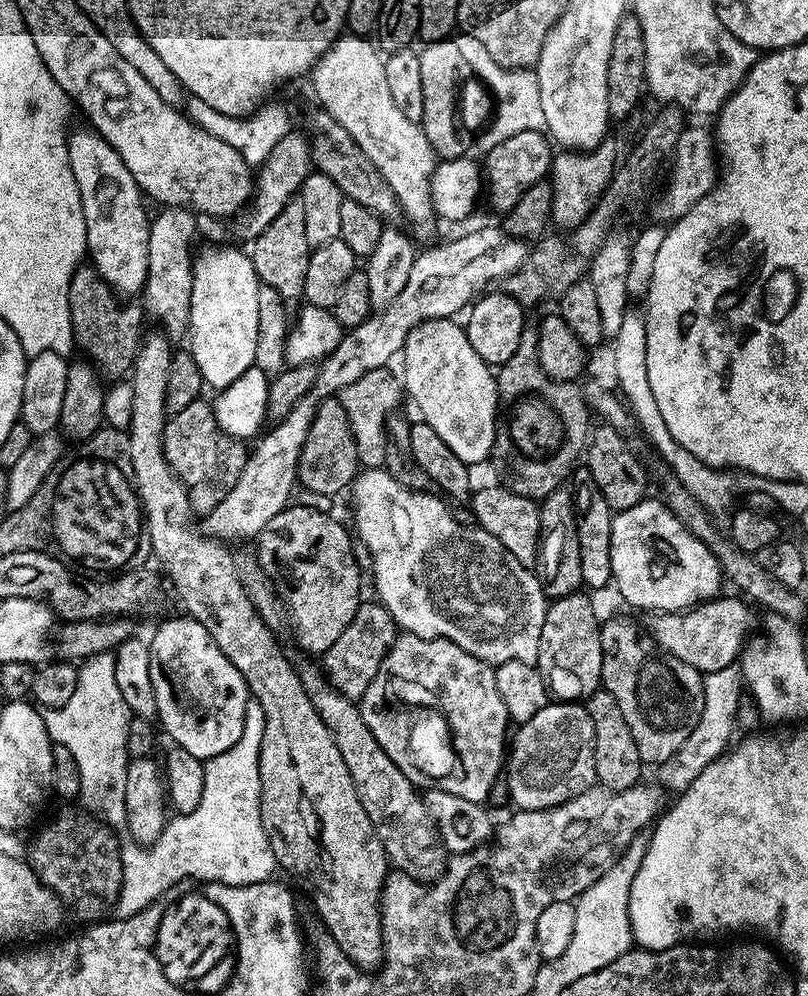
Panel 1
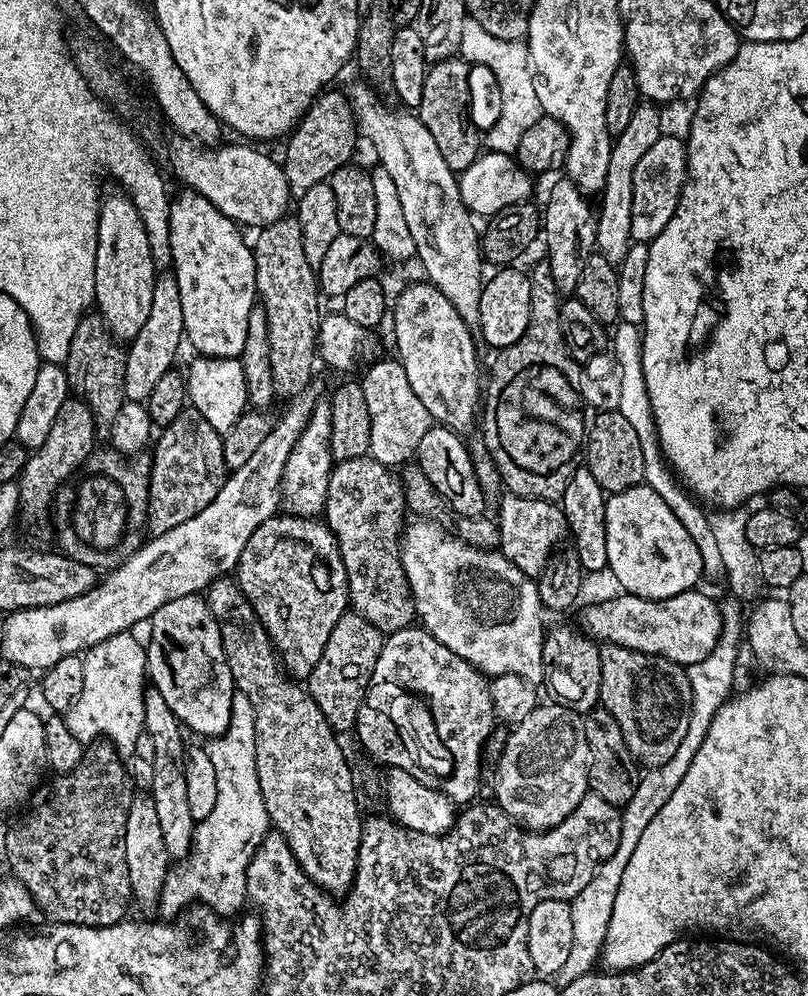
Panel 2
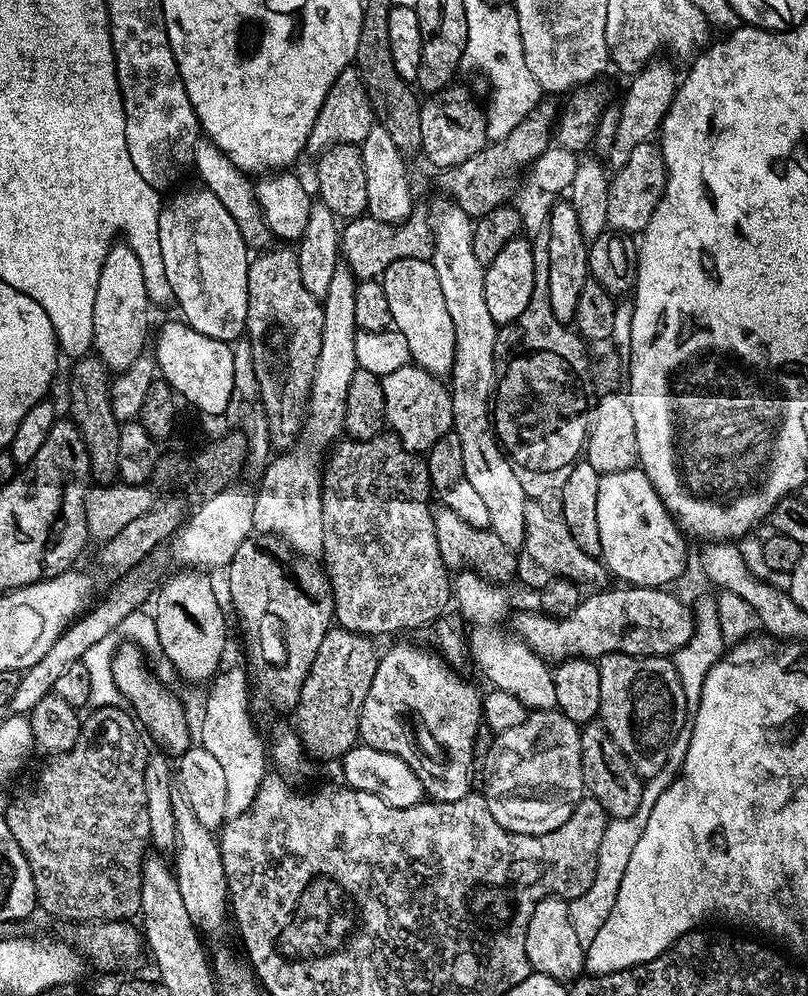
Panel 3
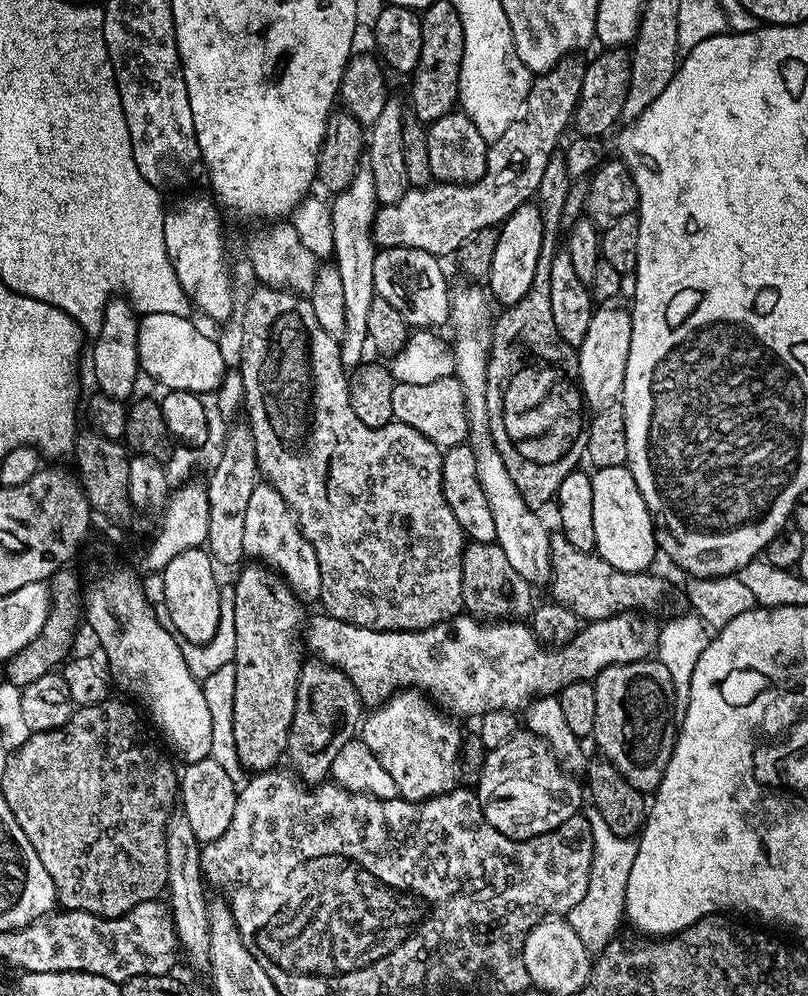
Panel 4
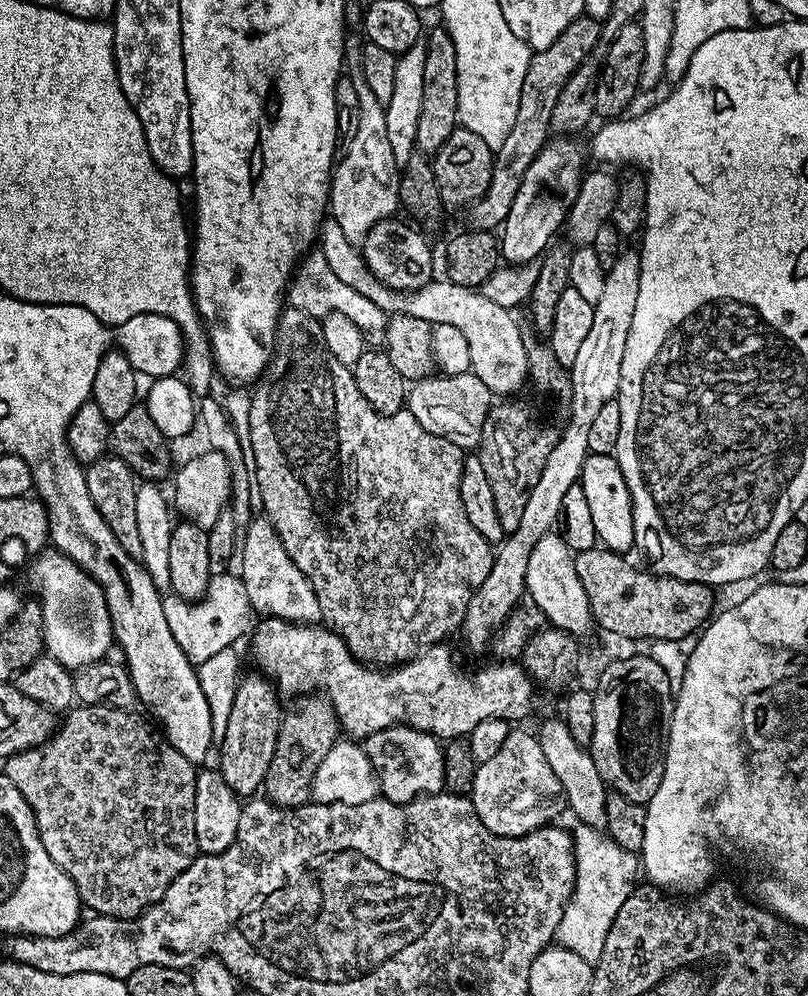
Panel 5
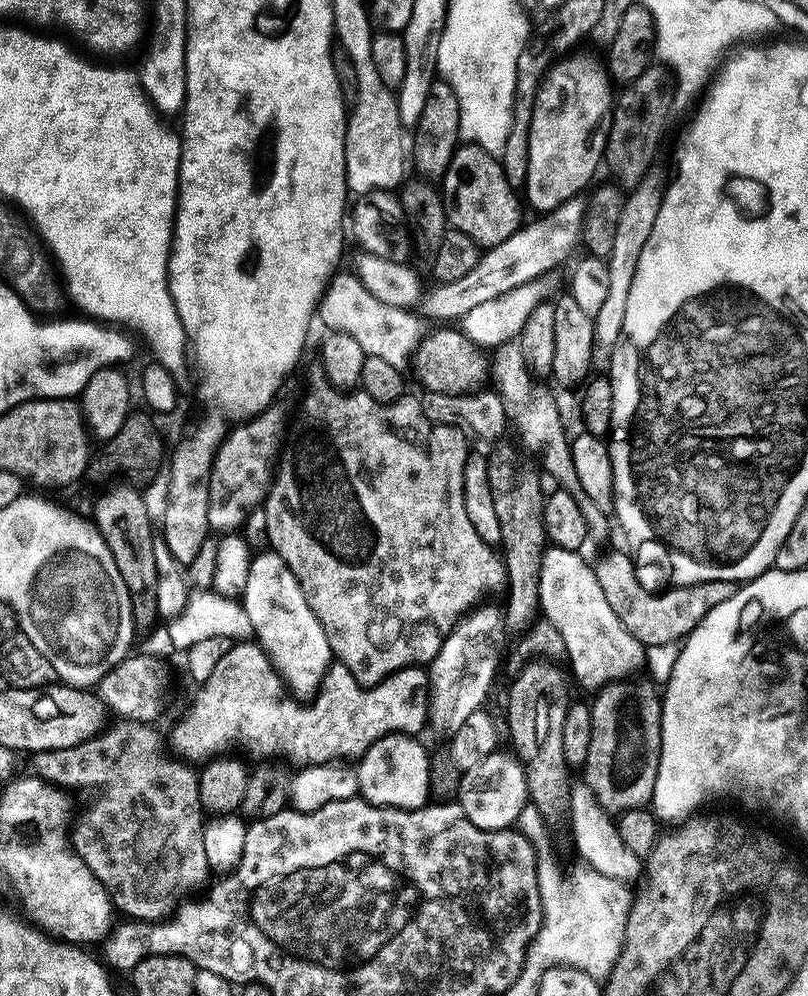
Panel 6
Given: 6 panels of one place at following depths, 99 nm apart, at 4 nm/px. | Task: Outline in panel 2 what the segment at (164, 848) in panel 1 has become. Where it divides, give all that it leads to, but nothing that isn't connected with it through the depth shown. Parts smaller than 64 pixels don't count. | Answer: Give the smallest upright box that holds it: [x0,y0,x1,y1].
[163,692,270,918]

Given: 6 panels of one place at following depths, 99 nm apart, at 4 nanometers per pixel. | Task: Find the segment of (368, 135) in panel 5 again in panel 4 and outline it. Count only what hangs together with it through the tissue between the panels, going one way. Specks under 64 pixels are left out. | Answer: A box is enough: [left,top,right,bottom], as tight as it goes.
[330,172,378,370]

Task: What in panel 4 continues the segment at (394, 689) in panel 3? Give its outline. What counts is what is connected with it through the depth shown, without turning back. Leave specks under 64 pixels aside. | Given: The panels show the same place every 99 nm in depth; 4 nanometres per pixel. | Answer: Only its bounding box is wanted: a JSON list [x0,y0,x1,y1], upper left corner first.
[362,690,460,802]

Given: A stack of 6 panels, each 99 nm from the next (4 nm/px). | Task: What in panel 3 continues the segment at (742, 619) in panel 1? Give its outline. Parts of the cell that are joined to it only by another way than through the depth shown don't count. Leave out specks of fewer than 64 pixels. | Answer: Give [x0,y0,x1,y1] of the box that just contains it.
[516,586,696,662]

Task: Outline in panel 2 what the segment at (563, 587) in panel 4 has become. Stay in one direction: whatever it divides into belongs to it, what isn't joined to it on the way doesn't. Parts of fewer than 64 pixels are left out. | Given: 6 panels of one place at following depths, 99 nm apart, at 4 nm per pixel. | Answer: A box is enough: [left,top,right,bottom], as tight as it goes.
[499,494,569,578]

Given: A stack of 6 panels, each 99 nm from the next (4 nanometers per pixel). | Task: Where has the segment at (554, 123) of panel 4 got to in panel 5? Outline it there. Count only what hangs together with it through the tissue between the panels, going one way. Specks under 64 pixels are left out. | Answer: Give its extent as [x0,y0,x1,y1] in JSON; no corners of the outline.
[471,16,601,230]

